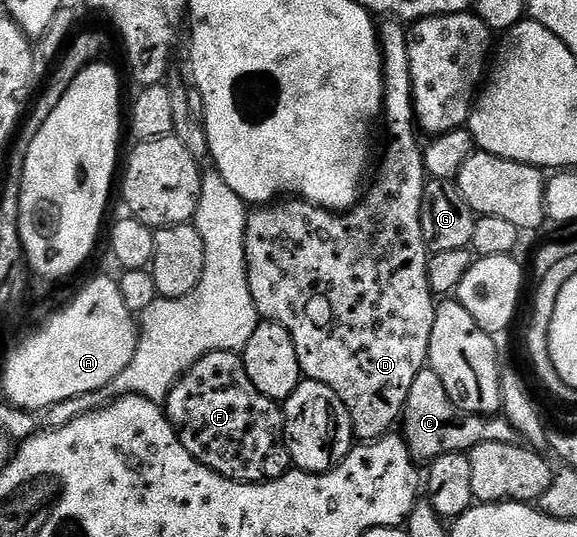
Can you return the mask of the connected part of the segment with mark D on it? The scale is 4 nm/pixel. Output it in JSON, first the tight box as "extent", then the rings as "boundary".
{"extent":[245,19,438,442],"boundary":[[[386,19],[379,28],[381,42],[381,59],[385,61],[385,107],[383,109],[383,124],[389,131],[393,141],[381,160],[381,169],[373,180],[373,185],[368,185],[363,198],[358,199],[352,208],[343,212],[330,212],[327,208],[320,208],[317,204],[308,204],[300,198],[289,198],[284,202],[274,202],[268,206],[261,206],[250,215],[245,231],[245,257],[247,258],[247,282],[251,286],[251,298],[257,307],[257,315],[262,321],[283,326],[287,334],[295,342],[295,354],[299,354],[299,366],[302,377],[306,380],[323,382],[323,386],[331,386],[335,394],[339,394],[339,402],[347,406],[347,414],[351,414],[353,434],[358,441],[368,442],[377,440],[380,436],[388,436],[398,427],[402,419],[407,394],[411,390],[411,382],[415,382],[415,374],[419,374],[426,367],[429,359],[429,343],[431,342],[431,330],[435,326],[435,314],[438,301],[435,299],[429,285],[429,257],[431,255],[427,242],[423,238],[423,222],[421,211],[423,210],[423,198],[425,197],[425,185],[427,173],[425,170],[425,153],[422,141],[417,141],[419,128],[415,123],[413,111],[413,83],[411,82],[411,58],[409,57],[409,34],[406,25],[400,20]]]}

